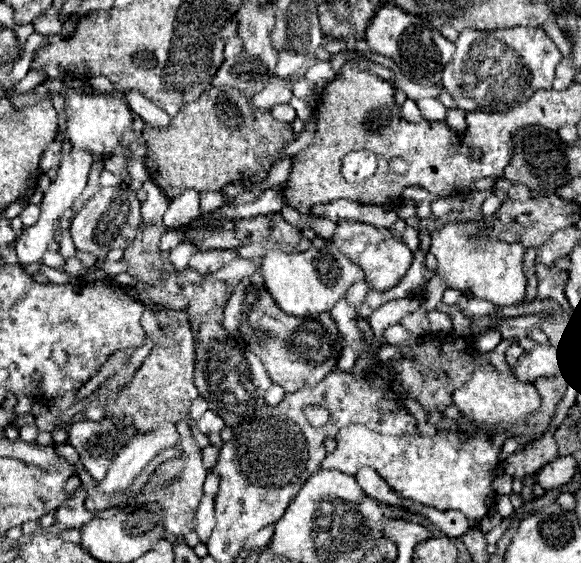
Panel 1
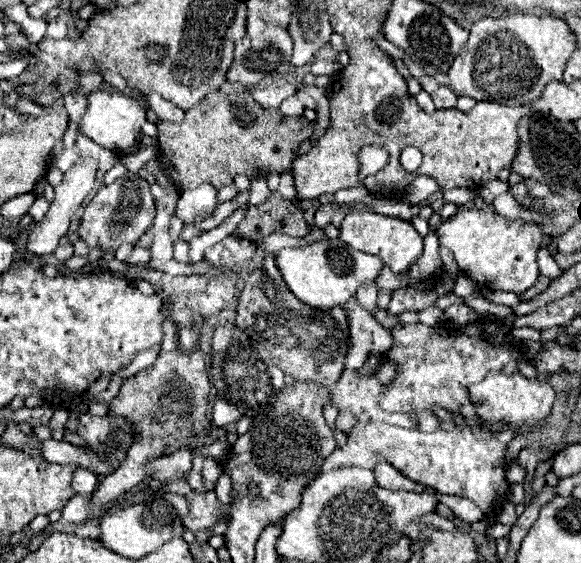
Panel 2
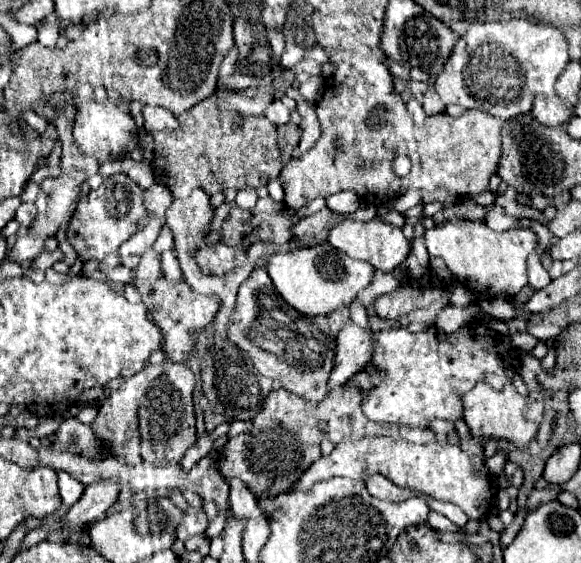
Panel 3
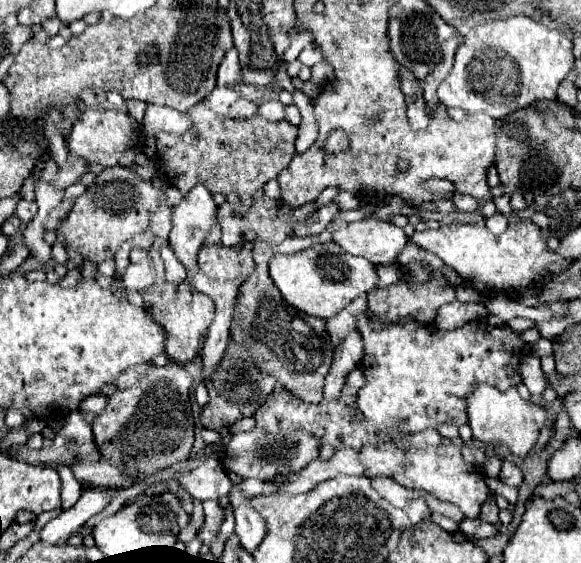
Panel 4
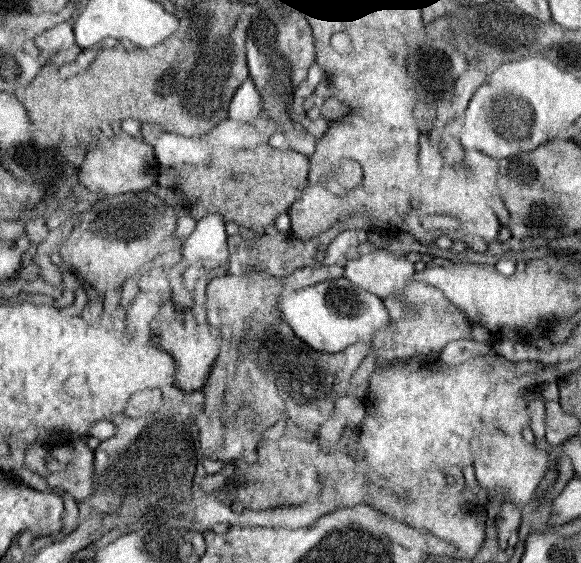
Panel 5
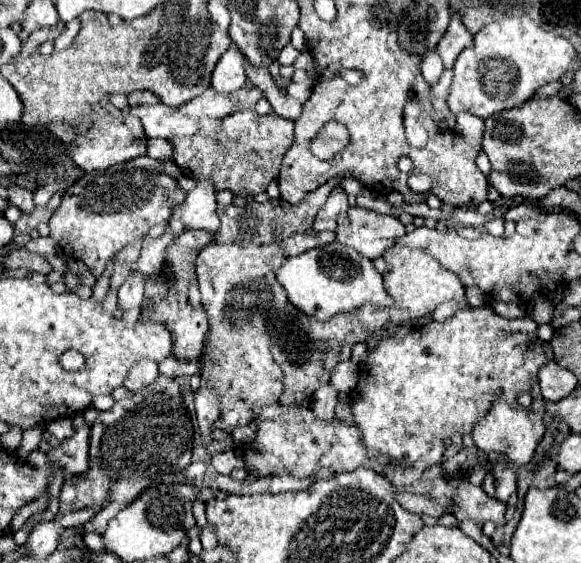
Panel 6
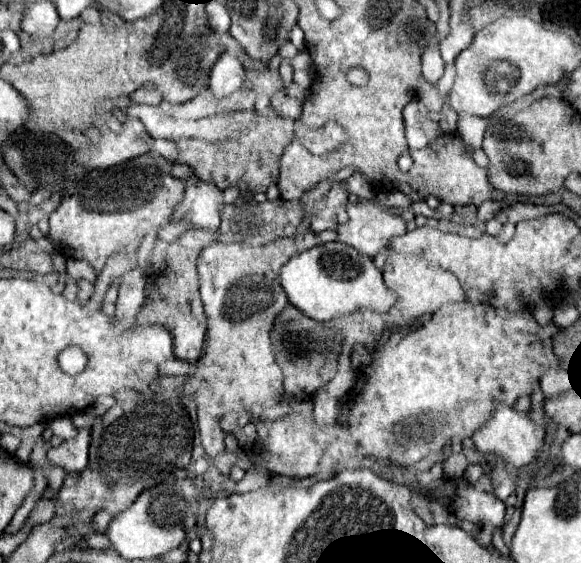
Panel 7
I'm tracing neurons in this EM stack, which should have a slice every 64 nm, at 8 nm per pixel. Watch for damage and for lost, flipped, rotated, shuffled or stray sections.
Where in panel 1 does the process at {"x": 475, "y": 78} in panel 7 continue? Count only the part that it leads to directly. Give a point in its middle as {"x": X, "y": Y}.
{"x": 499, "y": 70}

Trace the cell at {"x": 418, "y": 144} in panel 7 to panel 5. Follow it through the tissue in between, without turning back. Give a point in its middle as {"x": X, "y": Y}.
{"x": 431, "y": 163}

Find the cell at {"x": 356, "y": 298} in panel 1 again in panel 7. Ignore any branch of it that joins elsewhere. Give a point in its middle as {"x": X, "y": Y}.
{"x": 444, "y": 381}

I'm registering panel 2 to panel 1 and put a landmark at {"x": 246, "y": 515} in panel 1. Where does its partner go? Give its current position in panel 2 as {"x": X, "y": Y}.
{"x": 260, "y": 509}

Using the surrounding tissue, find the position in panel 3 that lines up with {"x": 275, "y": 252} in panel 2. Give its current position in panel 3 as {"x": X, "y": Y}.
{"x": 264, "y": 260}

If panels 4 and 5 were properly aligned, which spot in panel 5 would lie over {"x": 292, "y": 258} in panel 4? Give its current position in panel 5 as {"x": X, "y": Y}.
{"x": 301, "y": 291}

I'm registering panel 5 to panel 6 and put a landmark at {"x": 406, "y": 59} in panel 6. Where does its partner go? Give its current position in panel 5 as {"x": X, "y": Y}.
{"x": 422, "y": 97}

